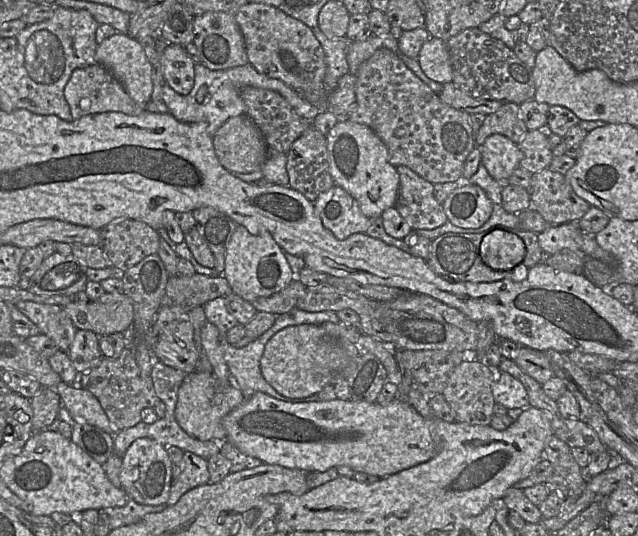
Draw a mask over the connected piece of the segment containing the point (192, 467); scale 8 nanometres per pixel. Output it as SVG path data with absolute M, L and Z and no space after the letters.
M184 452L183 468L172 484L167 505L174 505L190 489L210 482L208 461L192 452Z

